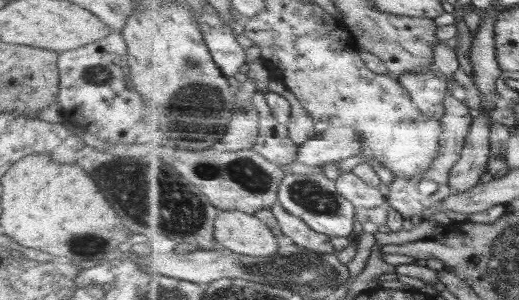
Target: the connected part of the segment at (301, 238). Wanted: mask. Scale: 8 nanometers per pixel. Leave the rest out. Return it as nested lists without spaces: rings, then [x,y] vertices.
[[[278,200],[272,207],[272,212],[282,224],[284,234],[289,236],[294,244],[319,253],[338,254],[329,235],[317,232],[305,220],[291,214]]]

